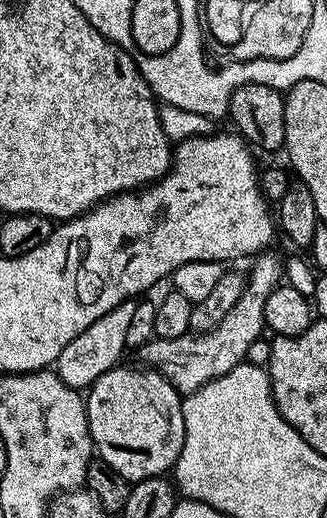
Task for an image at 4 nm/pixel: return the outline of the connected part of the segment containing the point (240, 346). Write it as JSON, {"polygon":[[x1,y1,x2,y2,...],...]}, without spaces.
{"polygon":[[264,251,250,262,251,277,249,273,245,291,241,299,237,299,235,306,230,309,229,315,221,319,217,328,208,333,197,333,177,339,155,337,137,350,137,357,143,360,140,362,160,373,181,395,197,391,205,387,205,383,225,375,225,371,233,371,233,367,244,364,249,347,264,336,265,301,285,277,284,262,278,261,273,254,274,252]]}

